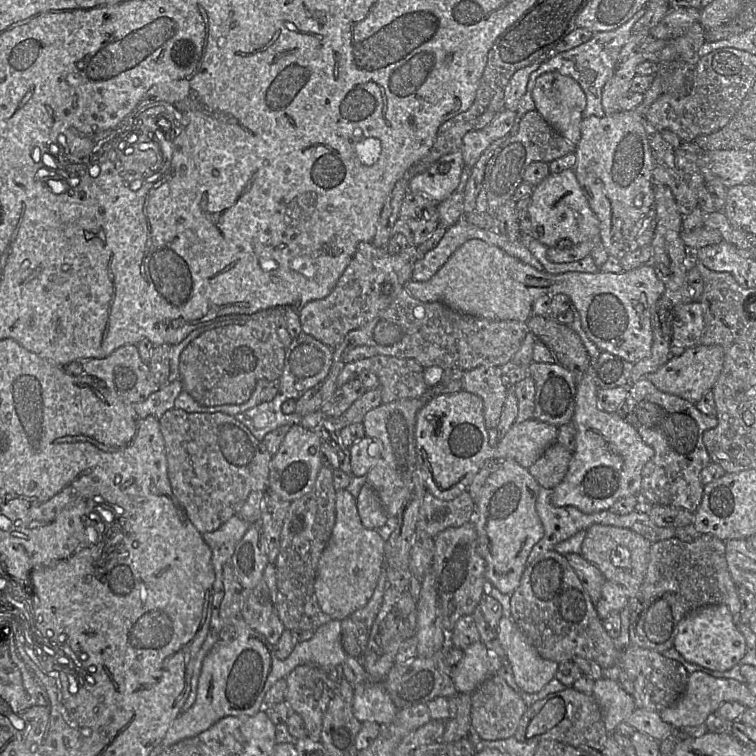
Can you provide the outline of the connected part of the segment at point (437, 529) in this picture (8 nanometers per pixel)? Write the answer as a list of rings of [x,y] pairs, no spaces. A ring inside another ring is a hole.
[[[463,491],[453,500],[441,500],[427,492],[423,498],[417,529],[434,537],[448,527],[459,527],[470,522],[475,501],[469,491]]]

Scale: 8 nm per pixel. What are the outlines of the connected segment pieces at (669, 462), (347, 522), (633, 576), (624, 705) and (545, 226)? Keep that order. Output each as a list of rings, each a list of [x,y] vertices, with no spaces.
[[[648,377],[630,386],[629,395],[621,412],[636,425],[643,440],[655,452],[653,458],[643,468],[640,493],[654,505],[677,506],[696,512],[704,494],[701,472],[711,463],[710,454],[704,444],[704,433],[719,424],[719,416],[705,412],[700,402],[695,399],[661,390]]]
[[[346,489],[336,492],[336,521],[317,568],[314,584],[321,610],[342,621],[363,608],[371,598],[384,569],[385,541],[374,529],[363,526],[357,499]]]
[[[596,524],[586,531],[581,555],[593,563],[607,580],[623,586],[630,598],[635,597],[645,579],[653,543],[630,529],[611,525]]]
[[[596,680],[593,694],[603,709],[606,729],[612,734],[637,709],[634,697],[618,681]]]
[[[567,169],[552,174],[534,187],[529,214],[533,226],[533,238],[547,248],[556,248],[561,240],[569,239],[574,244],[587,240],[600,240],[599,220],[591,209],[575,174]]]

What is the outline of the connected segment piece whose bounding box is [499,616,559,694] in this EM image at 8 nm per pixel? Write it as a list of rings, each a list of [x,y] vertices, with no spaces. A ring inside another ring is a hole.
[[[506,616],[500,622],[499,638],[516,683],[524,692],[537,693],[556,676],[559,663],[543,658],[517,623]]]

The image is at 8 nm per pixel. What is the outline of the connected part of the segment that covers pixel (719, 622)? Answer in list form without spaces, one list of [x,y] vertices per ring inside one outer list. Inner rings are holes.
[[[723,604],[703,606],[689,614],[679,626],[674,647],[688,661],[715,671],[730,670],[747,652],[746,640]]]

